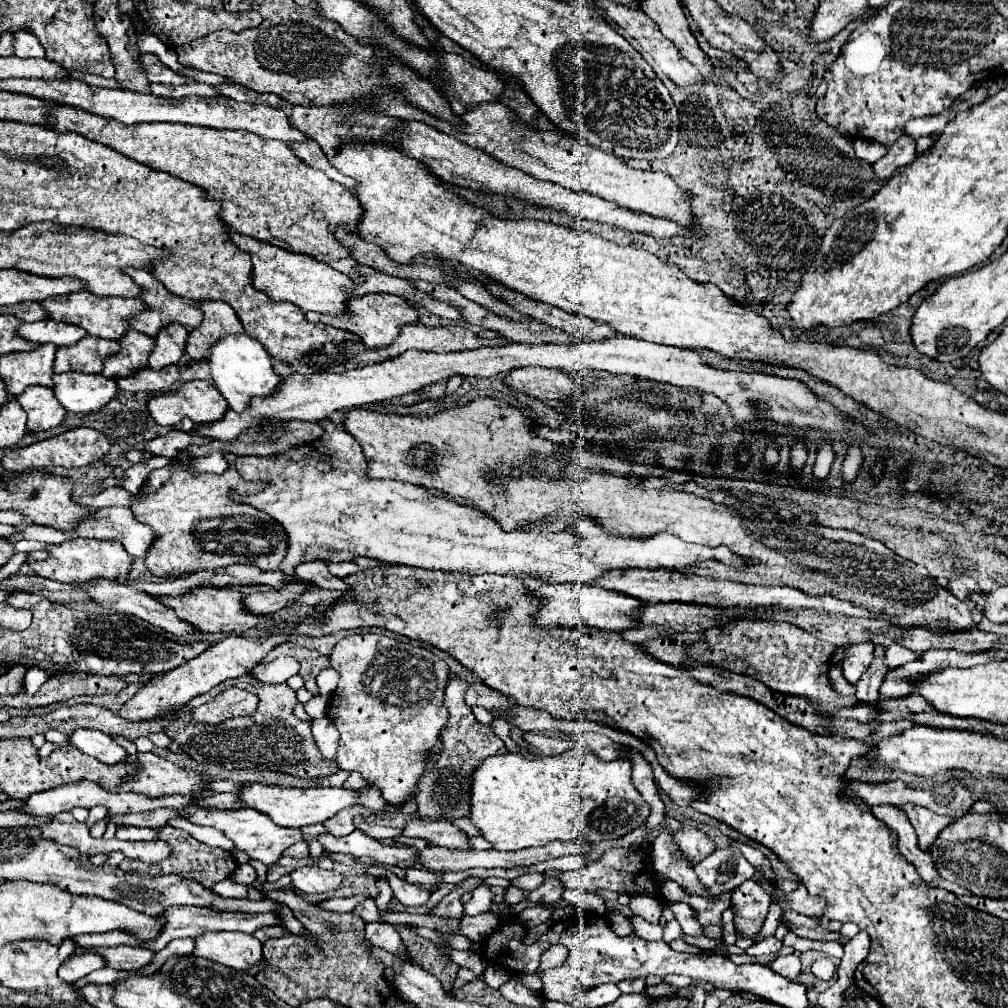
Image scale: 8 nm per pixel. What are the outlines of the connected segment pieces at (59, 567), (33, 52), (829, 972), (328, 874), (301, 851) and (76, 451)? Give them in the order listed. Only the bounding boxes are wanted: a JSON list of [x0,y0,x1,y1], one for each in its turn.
[[27,539,133,583],[13,31,45,59],[813,957,835,981],[293,867,343,893],[285,841,309,859],[3,427,109,473]]

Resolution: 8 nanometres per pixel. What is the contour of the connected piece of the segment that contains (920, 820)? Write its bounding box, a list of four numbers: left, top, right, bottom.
[901,803,953,851]

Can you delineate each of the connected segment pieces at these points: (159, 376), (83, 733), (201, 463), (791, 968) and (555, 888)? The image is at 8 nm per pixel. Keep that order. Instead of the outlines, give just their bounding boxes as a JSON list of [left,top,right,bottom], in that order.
[[117,365,179,391],[69,729,129,765],[195,453,227,473],[769,955,801,979],[527,879,563,905]]

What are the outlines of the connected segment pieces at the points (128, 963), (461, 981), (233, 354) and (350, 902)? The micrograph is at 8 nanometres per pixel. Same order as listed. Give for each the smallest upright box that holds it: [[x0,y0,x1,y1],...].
[[75,945,153,971],[448,967,479,997],[209,333,281,411],[317,895,369,913]]

